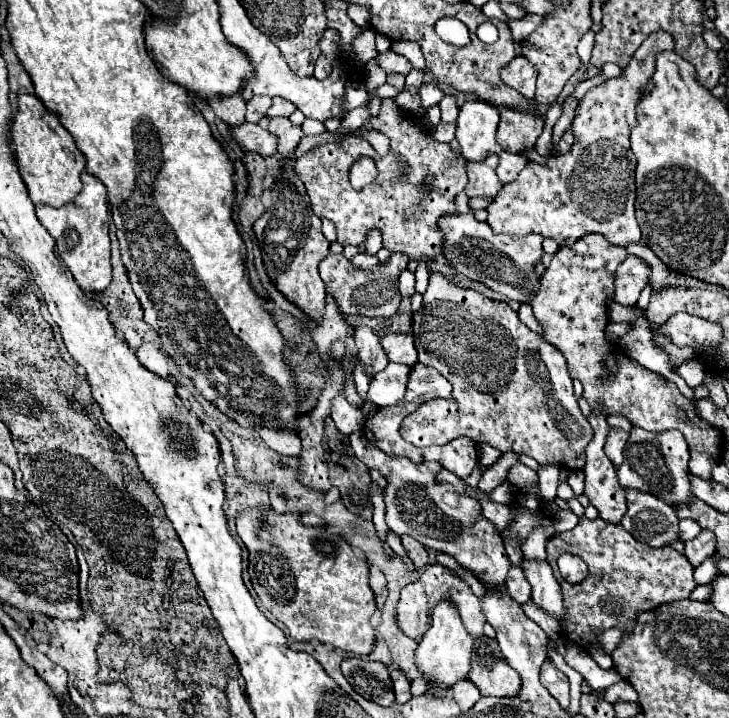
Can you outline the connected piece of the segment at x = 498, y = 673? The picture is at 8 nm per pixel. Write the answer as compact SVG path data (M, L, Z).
M487 636L475 640L469 680L483 696L515 696L521 686L519 674L501 656L497 640Z

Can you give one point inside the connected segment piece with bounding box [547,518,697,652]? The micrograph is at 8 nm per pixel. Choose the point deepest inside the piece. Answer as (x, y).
(625, 576)

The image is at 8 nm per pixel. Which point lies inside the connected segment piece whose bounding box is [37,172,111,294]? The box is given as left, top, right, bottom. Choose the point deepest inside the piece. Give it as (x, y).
(81, 229)

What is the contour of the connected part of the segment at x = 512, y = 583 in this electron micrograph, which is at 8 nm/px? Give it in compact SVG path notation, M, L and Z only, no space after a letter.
M513 566L509 570L509 578L507 578L507 592L509 596L519 602L519 604L525 604L531 600L531 586L523 574L523 568L519 566Z

